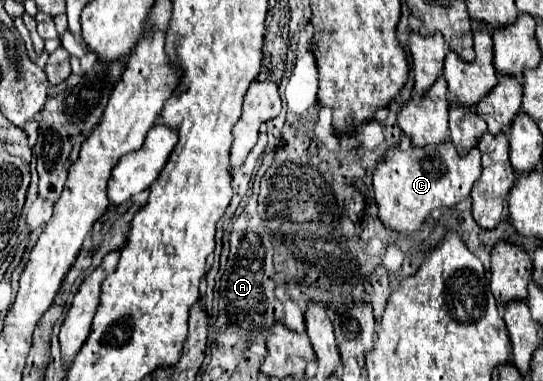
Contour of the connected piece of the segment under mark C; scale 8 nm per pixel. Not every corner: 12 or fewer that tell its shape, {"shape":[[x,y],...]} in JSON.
{"shape":[[390,148],[374,172],[378,216],[410,236],[456,208],[480,174],[478,148]]}

